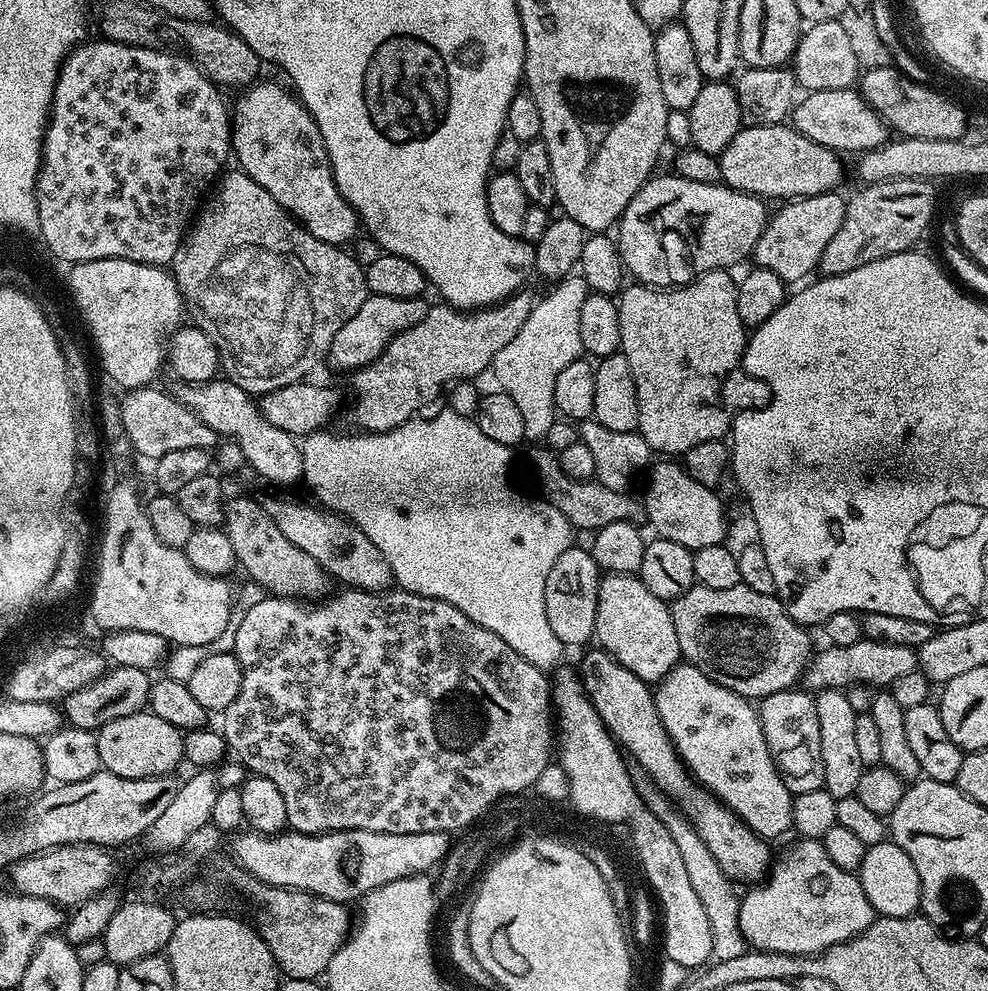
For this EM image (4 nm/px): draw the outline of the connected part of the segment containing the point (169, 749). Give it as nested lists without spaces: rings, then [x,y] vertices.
[[[150,710],[129,714],[127,718],[114,718],[96,732],[100,767],[118,778],[150,778],[175,773],[184,760],[185,733],[170,726]]]

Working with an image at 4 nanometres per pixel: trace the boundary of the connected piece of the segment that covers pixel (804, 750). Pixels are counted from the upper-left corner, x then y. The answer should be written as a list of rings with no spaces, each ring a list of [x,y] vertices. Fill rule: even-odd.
[[[799,687],[787,688],[778,694],[770,694],[769,696],[763,697],[763,699],[761,699],[758,704],[760,721],[762,722],[762,730],[766,734],[766,746],[770,746],[770,754],[778,766],[782,782],[786,782],[786,786],[792,791],[793,797],[798,797],[802,794],[810,794],[810,790],[818,790],[819,788],[824,787],[824,775],[822,774],[822,738],[820,735],[818,735],[818,710],[816,709],[816,697],[811,691],[800,691],[801,689]]]

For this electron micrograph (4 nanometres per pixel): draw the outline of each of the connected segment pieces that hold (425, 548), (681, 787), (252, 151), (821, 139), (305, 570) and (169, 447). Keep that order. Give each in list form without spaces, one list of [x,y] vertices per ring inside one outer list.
[[[444,410],[437,416],[430,417],[429,420],[424,419],[407,420],[402,426],[389,432],[361,431],[356,434],[360,436],[335,436],[332,430],[314,432],[307,437],[306,447],[303,449],[304,476],[316,487],[316,496],[325,509],[351,521],[360,528],[362,534],[366,534],[370,541],[382,550],[387,562],[390,562],[395,583],[403,591],[413,592],[419,596],[429,596],[462,610],[466,618],[498,634],[498,638],[502,638],[502,642],[506,642],[510,650],[526,658],[526,662],[530,662],[535,668],[549,670],[548,668],[553,667],[552,669],[555,669],[561,663],[559,662],[560,655],[566,652],[566,648],[558,642],[558,638],[554,638],[554,630],[550,630],[550,622],[546,618],[546,578],[550,574],[550,566],[554,566],[554,561],[558,559],[558,554],[573,547],[574,529],[571,522],[565,518],[562,510],[554,510],[549,500],[537,498],[535,495],[534,497],[523,496],[522,493],[512,489],[512,480],[508,477],[508,471],[512,468],[512,460],[508,457],[509,445],[494,442],[494,438],[486,438],[486,434],[482,434],[482,430],[476,425],[475,419],[462,417],[451,410]]]
[[[592,646],[588,650],[589,652],[580,660],[580,668],[578,667],[580,685],[590,698],[594,710],[608,727],[608,731],[633,759],[642,764],[656,787],[696,828],[698,836],[712,852],[728,879],[733,882],[761,881],[770,867],[769,841],[750,830],[748,824],[740,821],[731,808],[725,807],[724,801],[717,799],[705,785],[698,782],[689,769],[685,768],[680,753],[668,737],[666,726],[662,726],[656,697],[646,681],[638,678],[638,674],[630,674],[626,666],[622,666],[603,648]]]
[[[263,80],[251,85],[241,95],[245,96],[237,102],[236,108],[234,104],[231,151],[234,153],[234,160],[240,163],[237,164],[239,171],[254,178],[254,182],[258,182],[258,186],[262,186],[266,194],[270,194],[270,198],[278,202],[278,206],[285,208],[293,220],[300,221],[310,234],[314,234],[314,238],[337,246],[351,245],[357,239],[356,231],[361,231],[360,218],[348,205],[346,198],[342,198],[334,182],[326,142],[322,142],[322,134],[314,118],[287,87],[284,89],[272,80]]]
[[[855,87],[818,90],[801,95],[790,113],[790,124],[812,142],[818,142],[838,154],[869,152],[881,148],[890,139],[888,123]]]
[[[236,496],[224,506],[224,533],[230,538],[230,546],[234,546],[237,565],[257,584],[265,588],[265,593],[274,596],[299,598],[304,602],[312,602],[317,598],[329,595],[328,582],[330,576],[314,558],[294,546],[286,535],[278,530],[269,509],[248,496]]]
[[[156,386],[135,388],[127,391],[121,397],[122,422],[128,432],[133,451],[155,460],[162,454],[168,454],[173,450],[194,448],[213,449],[218,442],[216,432],[208,424],[199,418],[194,411],[181,403],[174,396],[170,396]]]

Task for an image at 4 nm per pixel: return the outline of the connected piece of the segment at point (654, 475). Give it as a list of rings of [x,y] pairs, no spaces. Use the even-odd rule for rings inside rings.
[[[664,458],[651,465],[647,473],[648,489],[642,495],[642,512],[652,523],[652,528],[661,540],[678,542],[693,550],[702,546],[714,546],[725,543],[728,532],[728,520],[724,517],[724,504],[715,495],[713,489],[694,482],[688,471],[679,463]]]

